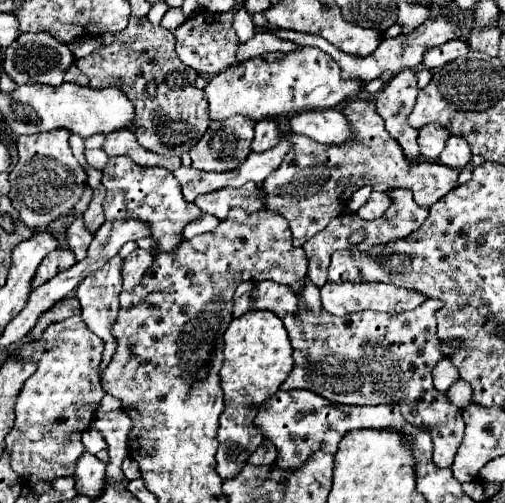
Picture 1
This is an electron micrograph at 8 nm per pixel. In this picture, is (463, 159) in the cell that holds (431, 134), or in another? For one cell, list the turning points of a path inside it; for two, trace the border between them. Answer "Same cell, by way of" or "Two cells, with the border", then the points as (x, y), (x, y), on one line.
Two cells, with the border (439, 160), (440, 153), (444, 150), (445, 144), (448, 142), (448, 139), (451, 137), (451, 135)

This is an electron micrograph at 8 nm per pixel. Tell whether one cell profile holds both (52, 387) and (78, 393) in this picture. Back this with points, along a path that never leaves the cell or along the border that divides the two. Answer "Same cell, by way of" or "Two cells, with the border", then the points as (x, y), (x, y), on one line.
Same cell, by way of (71, 383)

